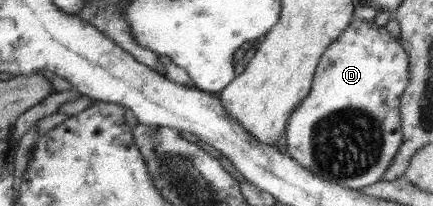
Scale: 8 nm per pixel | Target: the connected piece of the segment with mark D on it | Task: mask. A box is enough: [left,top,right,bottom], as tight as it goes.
[286,18,410,189]

